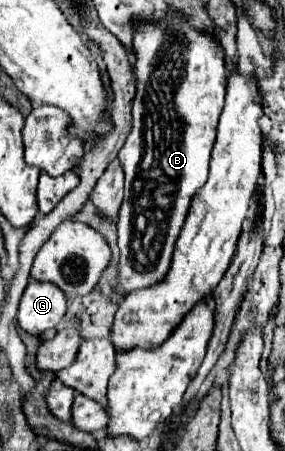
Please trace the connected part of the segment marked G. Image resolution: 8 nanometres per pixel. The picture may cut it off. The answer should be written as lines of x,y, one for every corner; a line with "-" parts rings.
30,280
18,310
18,326
30,334
42,334
58,326
66,312
66,296
52,282
36,282

